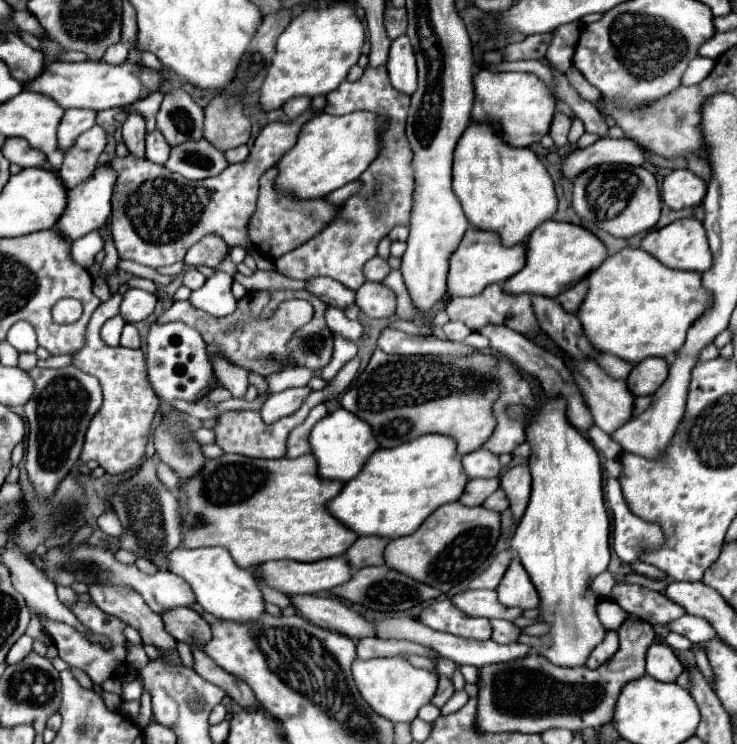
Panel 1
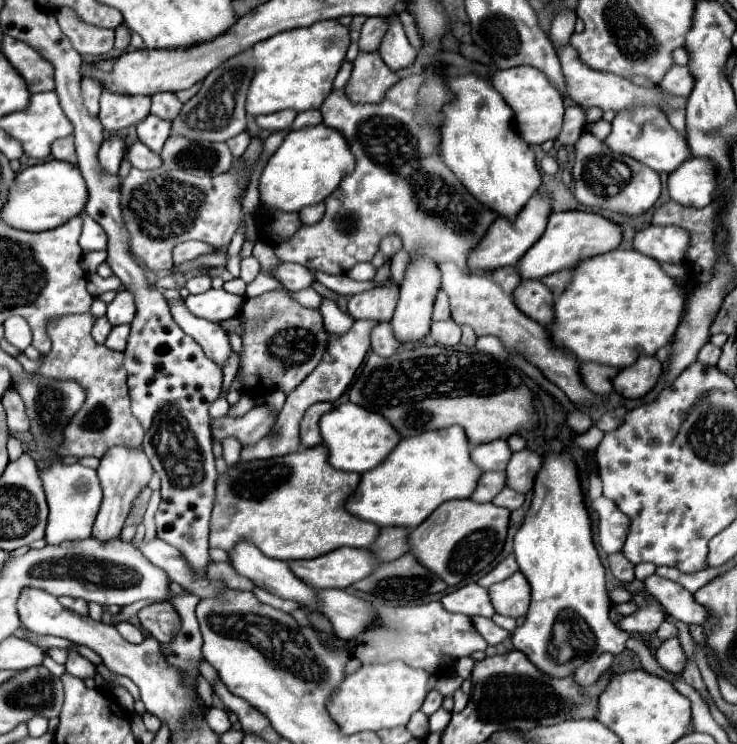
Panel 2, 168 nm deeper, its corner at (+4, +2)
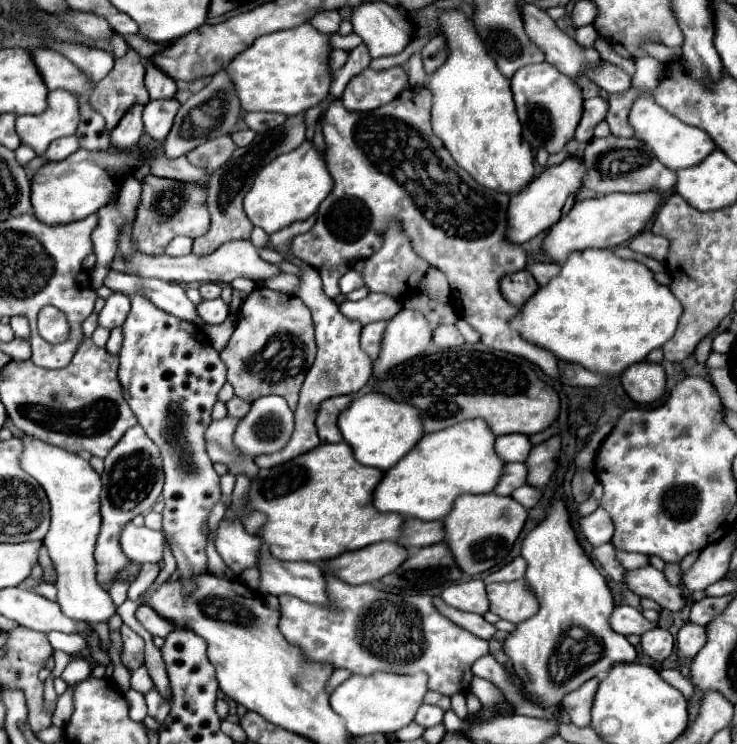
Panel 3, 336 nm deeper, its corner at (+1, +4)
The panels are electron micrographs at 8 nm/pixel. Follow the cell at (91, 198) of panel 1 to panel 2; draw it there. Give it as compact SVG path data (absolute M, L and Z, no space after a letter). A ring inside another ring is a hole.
M111 137L101 145L97 159L101 161L101 169L105 169L105 173L117 173L123 155L125 155L123 139Z

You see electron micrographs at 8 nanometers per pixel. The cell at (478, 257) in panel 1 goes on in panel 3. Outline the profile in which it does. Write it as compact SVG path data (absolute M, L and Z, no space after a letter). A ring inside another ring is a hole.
M566 157L560 165L552 165L540 177L532 179L528 187L510 197L508 237L514 243L526 243L538 233L550 229L560 219L566 199L582 187L582 179L584 179L584 163L578 157Z

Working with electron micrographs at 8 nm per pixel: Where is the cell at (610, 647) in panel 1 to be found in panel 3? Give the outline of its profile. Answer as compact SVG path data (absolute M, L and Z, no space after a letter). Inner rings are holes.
M590 679L580 689L572 691L564 697L562 707L568 711L570 721L576 727L588 727L590 725L590 707L592 707L592 699L594 699L596 689L598 689L598 679Z

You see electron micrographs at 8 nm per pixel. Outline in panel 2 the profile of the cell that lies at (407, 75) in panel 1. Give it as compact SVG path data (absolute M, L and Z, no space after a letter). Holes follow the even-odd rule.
M389 17L389 31L379 47L379 53L389 69L401 71L401 69L413 67L413 63L417 59L417 51L409 43L397 17Z

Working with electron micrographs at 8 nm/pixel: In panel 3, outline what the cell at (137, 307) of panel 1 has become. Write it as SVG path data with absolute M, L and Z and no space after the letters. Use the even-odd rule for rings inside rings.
M114 293L106 299L102 311L98 313L98 325L112 331L112 329L124 325L128 313L130 313L130 297Z

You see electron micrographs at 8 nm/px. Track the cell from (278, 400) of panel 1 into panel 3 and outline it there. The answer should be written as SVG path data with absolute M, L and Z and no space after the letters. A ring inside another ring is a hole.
M224 417L208 425L208 431L204 435L208 457L212 459L212 463L226 463L230 473L234 475L244 473L248 475L248 479L256 479L260 467L252 459L242 459L236 453L236 447L232 443L236 425L238 425L238 419L232 419L232 417Z

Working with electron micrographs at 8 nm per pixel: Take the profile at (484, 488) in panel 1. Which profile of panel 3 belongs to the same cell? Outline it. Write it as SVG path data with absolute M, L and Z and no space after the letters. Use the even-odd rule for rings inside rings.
M506 463L502 479L496 485L494 493L496 495L512 495L512 491L516 487L526 483L526 477L528 477L528 467L524 467L524 463Z

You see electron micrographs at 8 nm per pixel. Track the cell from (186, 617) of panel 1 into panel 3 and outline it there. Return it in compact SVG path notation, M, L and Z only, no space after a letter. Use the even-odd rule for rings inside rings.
M140 605L136 609L136 619L140 621L140 625L150 633L150 635L158 635L158 637L168 637L174 629L172 623L168 623L166 619L162 619L156 611L152 611L152 607L148 605Z

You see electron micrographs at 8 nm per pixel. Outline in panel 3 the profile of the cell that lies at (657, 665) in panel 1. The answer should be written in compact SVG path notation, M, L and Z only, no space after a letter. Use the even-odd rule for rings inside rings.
M686 623L678 631L678 653L680 657L694 657L706 641L706 627L696 623Z

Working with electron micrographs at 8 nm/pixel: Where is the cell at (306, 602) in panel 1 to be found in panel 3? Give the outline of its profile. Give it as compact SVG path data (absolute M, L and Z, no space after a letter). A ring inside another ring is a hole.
M224 517L218 523L214 545L224 563L238 577L246 567L256 567L256 555L262 541L248 535L238 519Z

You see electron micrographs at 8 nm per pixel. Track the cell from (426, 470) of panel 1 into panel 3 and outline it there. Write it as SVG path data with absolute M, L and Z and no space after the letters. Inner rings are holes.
M468 419L464 423L446 427L444 431L424 435L420 439L420 443L404 459L398 461L398 465L394 465L392 469L388 469L384 473L384 479L378 483L378 487L374 491L374 507L378 511L400 513L400 515L418 517L424 521L444 519L450 513L456 497L460 497L464 493L490 493L496 487L496 483L500 481L504 461L498 459L494 441L496 441L496 435L492 435L492 431L488 431L488 425L484 423L484 419Z

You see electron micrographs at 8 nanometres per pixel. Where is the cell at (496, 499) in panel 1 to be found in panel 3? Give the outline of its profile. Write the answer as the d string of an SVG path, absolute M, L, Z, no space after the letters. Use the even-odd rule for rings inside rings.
M522 485L522 487L518 487L518 489L512 493L512 497L514 497L520 505L524 505L526 509L532 509L532 507L540 501L542 491L536 489L536 487L532 487L532 485Z

